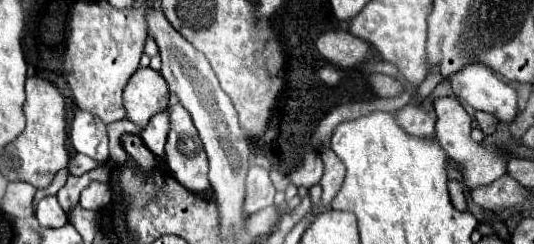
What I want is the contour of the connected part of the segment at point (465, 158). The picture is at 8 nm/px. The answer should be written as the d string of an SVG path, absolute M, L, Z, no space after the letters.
M441 97L435 99L433 103L435 113L437 113L437 125L435 125L435 137L441 143L441 147L445 149L445 153L463 167L463 185L467 189L475 189L475 187L485 187L493 181L497 181L499 177L507 175L507 159L501 155L495 155L493 151L489 151L485 145L475 143L471 139L471 117L467 115L467 111L461 107L461 103L455 97Z

